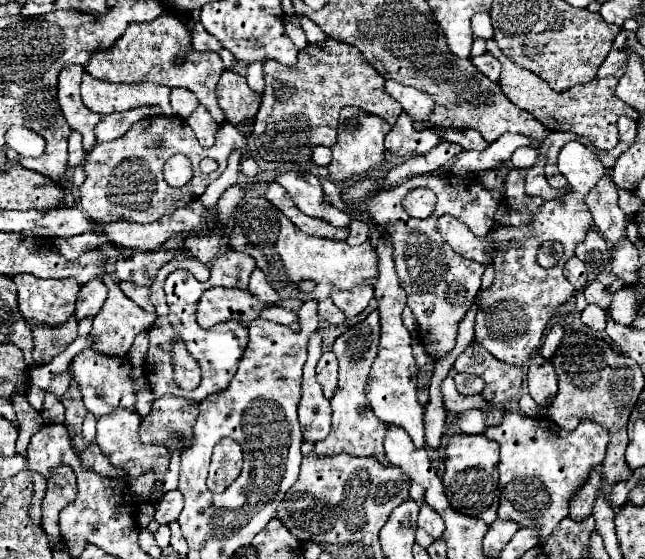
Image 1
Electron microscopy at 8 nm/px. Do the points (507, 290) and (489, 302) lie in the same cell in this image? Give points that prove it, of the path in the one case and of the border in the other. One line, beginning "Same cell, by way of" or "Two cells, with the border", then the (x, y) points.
Same cell, by way of (496, 295)

